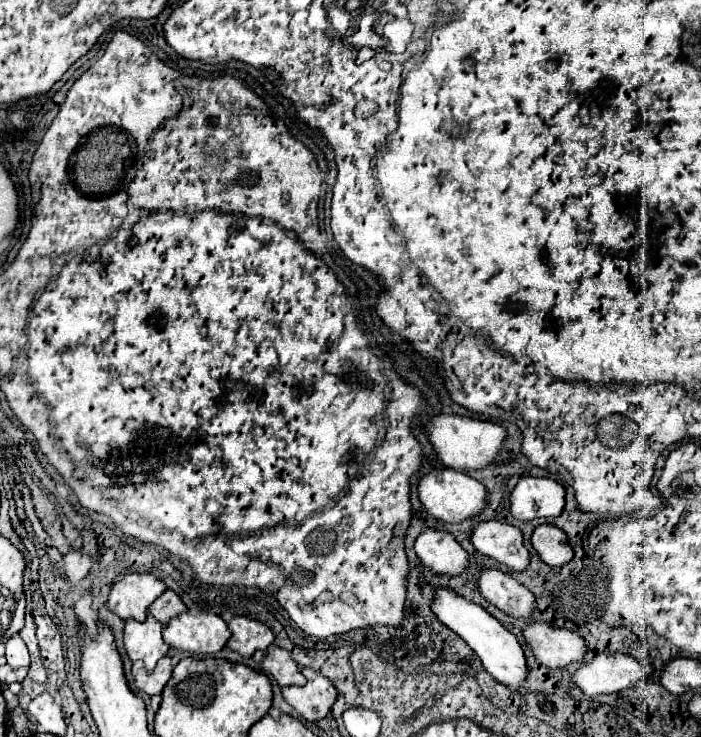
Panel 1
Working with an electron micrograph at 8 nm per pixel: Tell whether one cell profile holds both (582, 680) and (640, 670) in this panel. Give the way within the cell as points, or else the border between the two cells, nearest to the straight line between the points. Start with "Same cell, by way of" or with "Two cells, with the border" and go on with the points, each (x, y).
Same cell, by way of (612, 676)

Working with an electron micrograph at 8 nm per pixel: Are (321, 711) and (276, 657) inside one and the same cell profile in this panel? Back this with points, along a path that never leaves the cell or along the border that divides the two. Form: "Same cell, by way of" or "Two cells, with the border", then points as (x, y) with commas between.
Two cells, with the border (282, 687), (304, 686), (306, 684), (306, 678), (302, 675), (301, 666)

